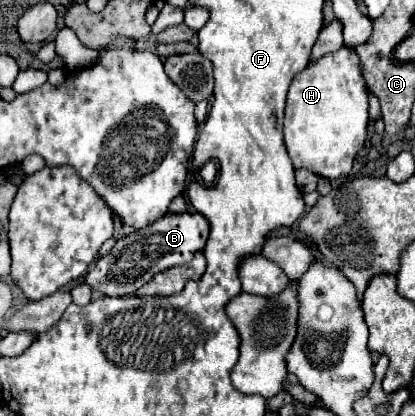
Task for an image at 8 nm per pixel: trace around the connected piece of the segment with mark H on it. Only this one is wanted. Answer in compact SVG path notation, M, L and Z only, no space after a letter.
M342 46L298 72L284 108L284 142L294 168L306 168L324 178L348 176L354 156L366 144L368 98L370 90L354 48Z

